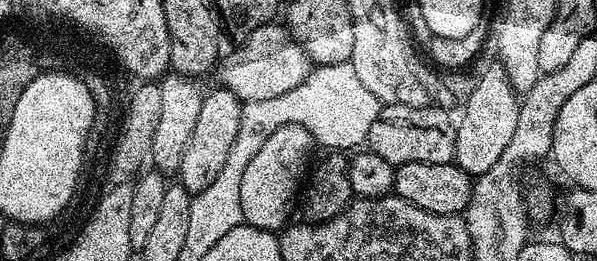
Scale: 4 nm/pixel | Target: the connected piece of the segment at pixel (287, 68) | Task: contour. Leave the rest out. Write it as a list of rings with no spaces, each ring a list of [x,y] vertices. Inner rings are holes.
[[[271,21],[258,28],[258,32],[250,32],[244,42],[233,45],[233,50],[229,54],[227,51],[219,59],[219,85],[234,92],[234,96],[239,98],[241,103],[282,96],[282,92],[290,92],[290,88],[298,88],[298,84],[306,80],[310,69],[308,53],[292,39],[283,25],[276,25],[275,21]]]

